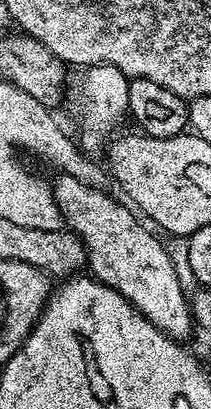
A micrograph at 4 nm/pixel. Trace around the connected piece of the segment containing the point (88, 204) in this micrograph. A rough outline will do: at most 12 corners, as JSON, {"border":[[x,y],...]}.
{"border":[[62,173],[53,184],[87,266],[170,338],[193,306],[164,239],[130,205]]}

